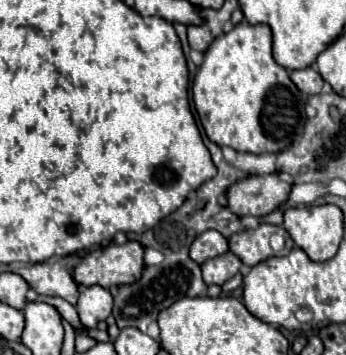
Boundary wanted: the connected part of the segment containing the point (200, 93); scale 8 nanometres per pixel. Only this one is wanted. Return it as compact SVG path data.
M242 20L228 34L218 36L204 54L204 62L192 84L192 98L200 124L206 136L218 146L230 146L236 152L268 154L286 150L296 136L302 134L306 124L306 96L292 84L288 70L274 62L272 58L272 32L266 24L248 24Z

